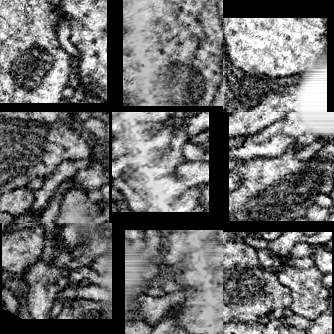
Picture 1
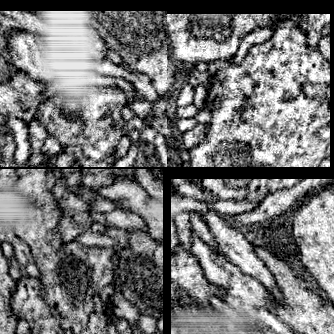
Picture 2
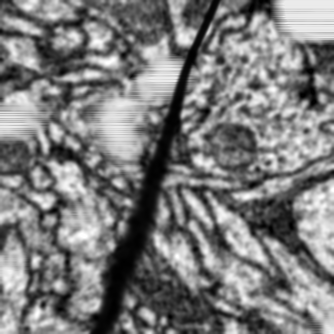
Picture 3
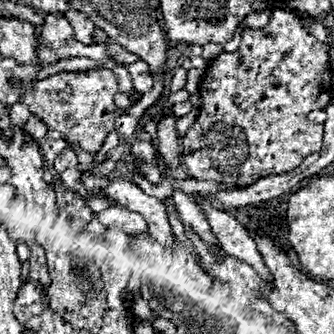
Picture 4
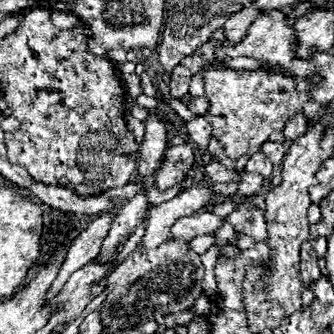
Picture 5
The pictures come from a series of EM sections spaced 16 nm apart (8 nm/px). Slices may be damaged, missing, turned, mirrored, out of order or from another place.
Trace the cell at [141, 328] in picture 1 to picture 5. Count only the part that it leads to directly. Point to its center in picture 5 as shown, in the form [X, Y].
[331, 166]

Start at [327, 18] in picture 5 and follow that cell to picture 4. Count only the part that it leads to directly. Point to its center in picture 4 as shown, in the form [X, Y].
[16, 39]

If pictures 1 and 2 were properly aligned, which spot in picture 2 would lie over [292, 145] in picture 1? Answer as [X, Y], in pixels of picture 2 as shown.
[220, 287]

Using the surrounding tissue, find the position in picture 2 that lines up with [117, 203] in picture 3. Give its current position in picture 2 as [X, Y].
[61, 203]

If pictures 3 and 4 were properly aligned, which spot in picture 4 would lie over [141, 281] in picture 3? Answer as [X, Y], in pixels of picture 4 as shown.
[162, 295]

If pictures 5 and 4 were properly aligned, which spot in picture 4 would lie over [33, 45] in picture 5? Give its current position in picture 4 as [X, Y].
[287, 44]

